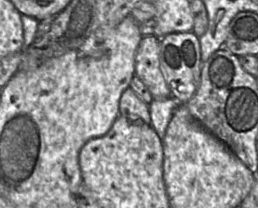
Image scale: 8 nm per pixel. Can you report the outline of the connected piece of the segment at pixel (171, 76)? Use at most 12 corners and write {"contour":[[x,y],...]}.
{"contour":[[192,31],[161,38],[159,58],[171,97],[187,103],[203,62]]}

